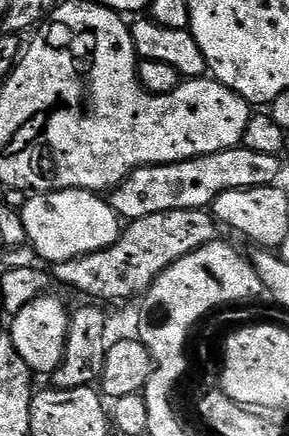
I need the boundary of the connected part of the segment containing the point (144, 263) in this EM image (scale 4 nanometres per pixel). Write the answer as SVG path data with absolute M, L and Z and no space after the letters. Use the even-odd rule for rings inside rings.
M174 209L166 213L150 213L150 217L133 219L121 230L119 237L101 251L78 255L68 261L55 261L51 264L50 275L64 287L73 287L84 295L89 295L89 300L104 301L100 299L132 299L143 296L148 287L157 279L165 269L174 265L186 253L194 253L202 245L211 243L218 235L218 224L211 214L204 209Z

